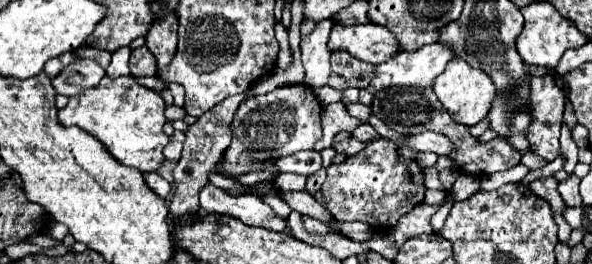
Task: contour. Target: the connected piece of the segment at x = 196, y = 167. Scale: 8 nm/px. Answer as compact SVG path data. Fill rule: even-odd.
M242 92L238 96L226 98L226 102L218 104L212 110L208 110L206 114L202 114L198 118L198 122L192 124L190 130L186 132L182 158L174 168L174 192L170 198L170 216L168 216L168 224L172 230L176 228L176 218L180 218L182 222L188 222L190 216L186 212L198 212L200 210L198 194L200 194L202 186L208 184L208 172L214 170L216 162L222 156L222 150L226 150L226 146L230 146L230 122L234 118L240 102L246 100L248 96L250 96L248 92Z

